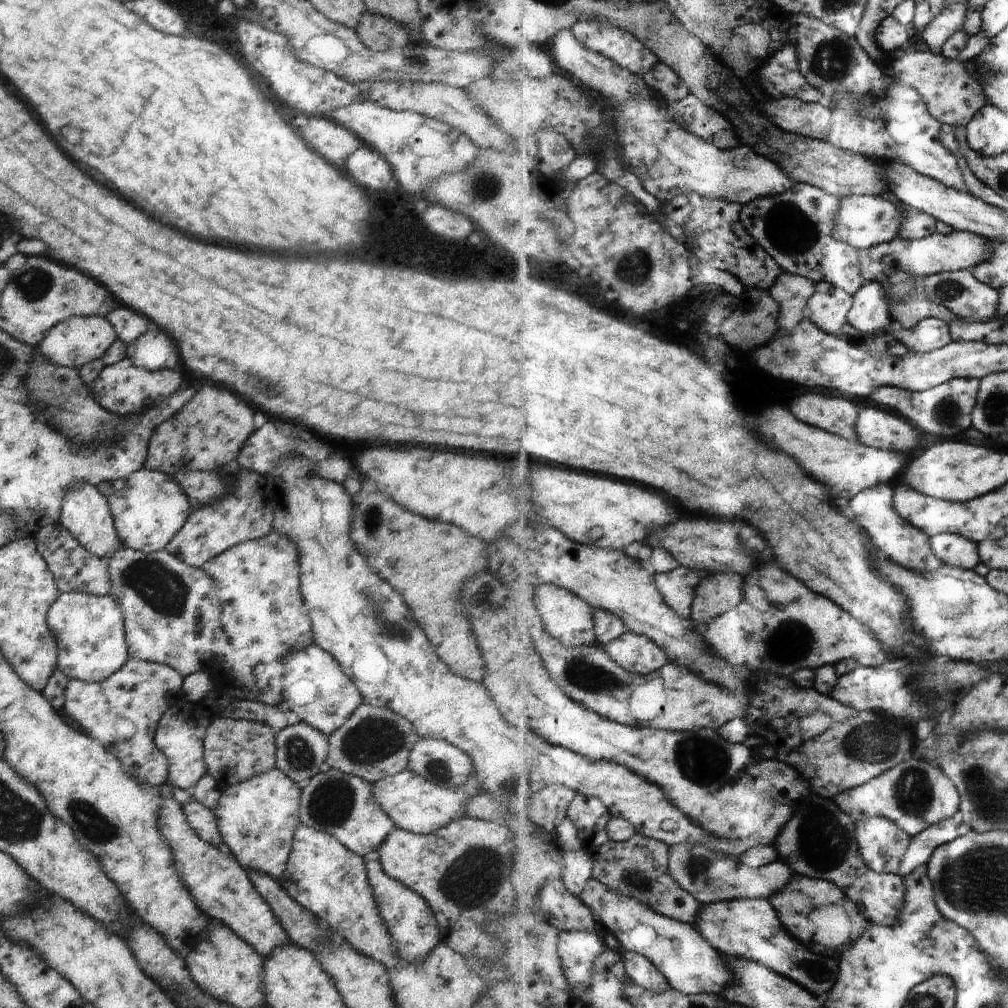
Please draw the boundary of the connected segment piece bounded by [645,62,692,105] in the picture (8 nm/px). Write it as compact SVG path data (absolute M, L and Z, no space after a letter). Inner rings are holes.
M658 63L648 74L646 80L657 88L664 100L669 105L678 100L684 100L690 96L690 87L684 82L683 78L674 72L668 64Z

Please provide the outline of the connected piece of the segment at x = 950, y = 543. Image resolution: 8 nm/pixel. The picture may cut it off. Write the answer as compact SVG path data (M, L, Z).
M940 533L931 537L934 552L948 565L968 570L983 562L979 543L958 533Z

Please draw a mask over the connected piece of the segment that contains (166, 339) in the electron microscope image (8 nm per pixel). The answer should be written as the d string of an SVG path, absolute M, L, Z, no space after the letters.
M154 323L150 324L148 332L127 345L126 357L133 365L149 371L181 368L174 339Z

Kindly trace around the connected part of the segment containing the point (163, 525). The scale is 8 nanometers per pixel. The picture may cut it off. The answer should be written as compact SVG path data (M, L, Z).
M142 468L123 479L100 483L97 488L108 501L123 546L146 554L164 550L191 513L189 498L173 475L166 473Z

